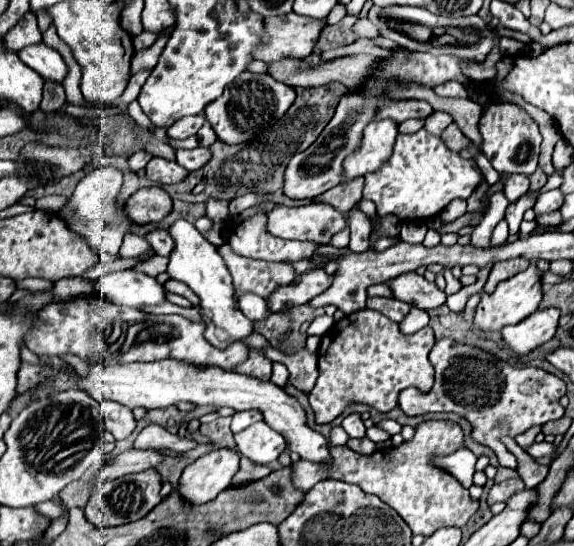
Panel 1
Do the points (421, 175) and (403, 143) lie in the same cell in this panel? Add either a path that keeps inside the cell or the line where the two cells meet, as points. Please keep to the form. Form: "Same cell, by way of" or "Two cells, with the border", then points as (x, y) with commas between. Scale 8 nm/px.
Same cell, by way of (411, 158)

